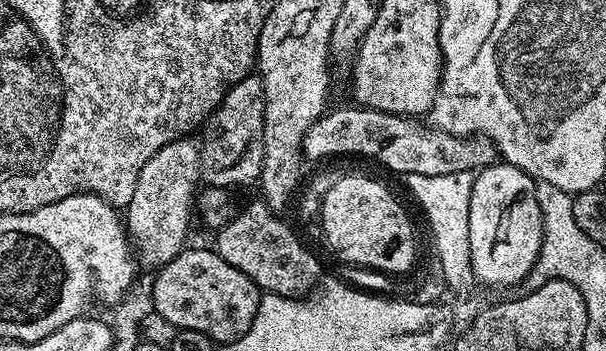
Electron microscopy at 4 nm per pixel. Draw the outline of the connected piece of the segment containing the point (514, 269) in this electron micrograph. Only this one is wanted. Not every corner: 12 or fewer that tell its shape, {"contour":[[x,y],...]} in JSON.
{"contour":[[478,169],[469,198],[476,281],[522,285],[543,238],[537,181]]}

